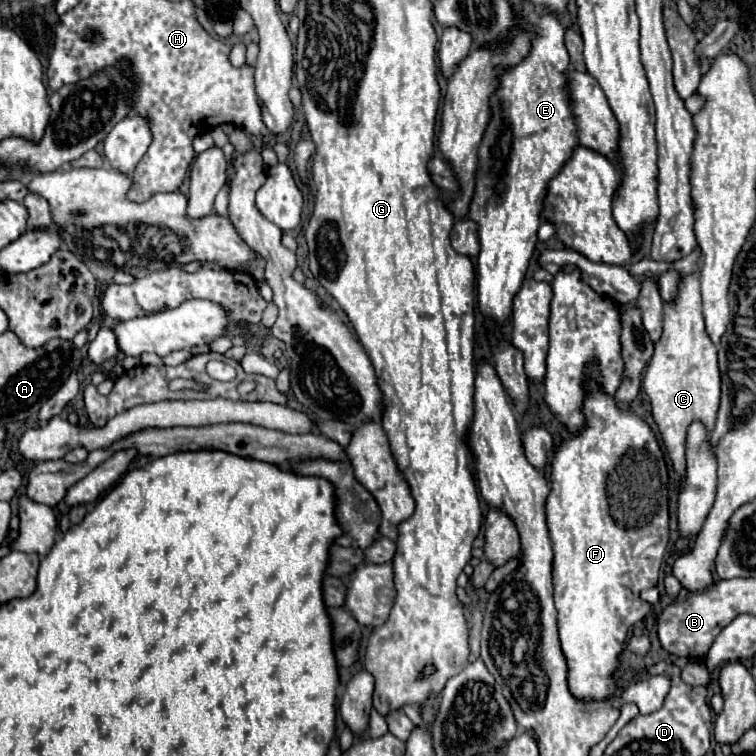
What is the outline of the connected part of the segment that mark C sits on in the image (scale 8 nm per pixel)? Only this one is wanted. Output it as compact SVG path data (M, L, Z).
M700 272L684 274L678 280L674 300L664 302L664 332L656 342L654 356L644 372L644 392L652 400L652 416L660 428L662 440L674 464L674 472L684 478L684 442L686 430L694 420L702 420L708 430L716 420L720 406L720 372L716 346L704 330L702 302L700 302Z

